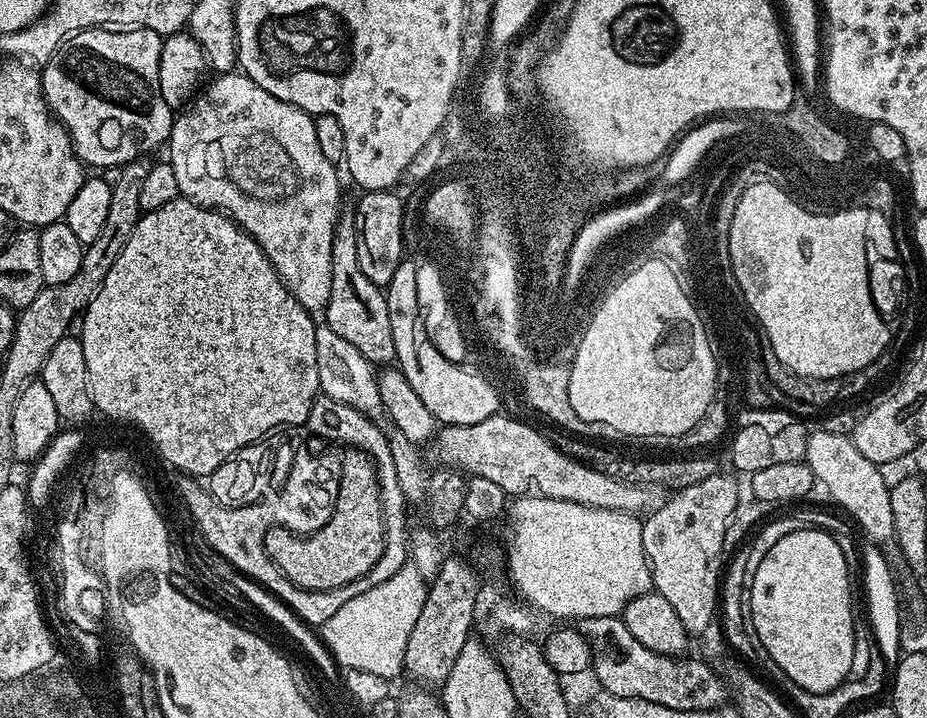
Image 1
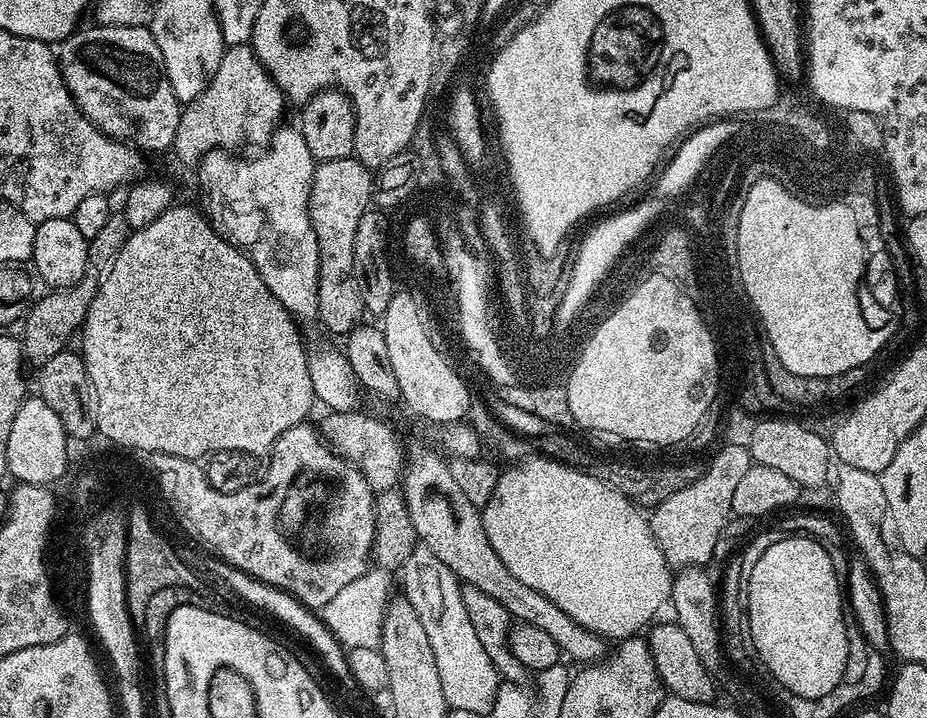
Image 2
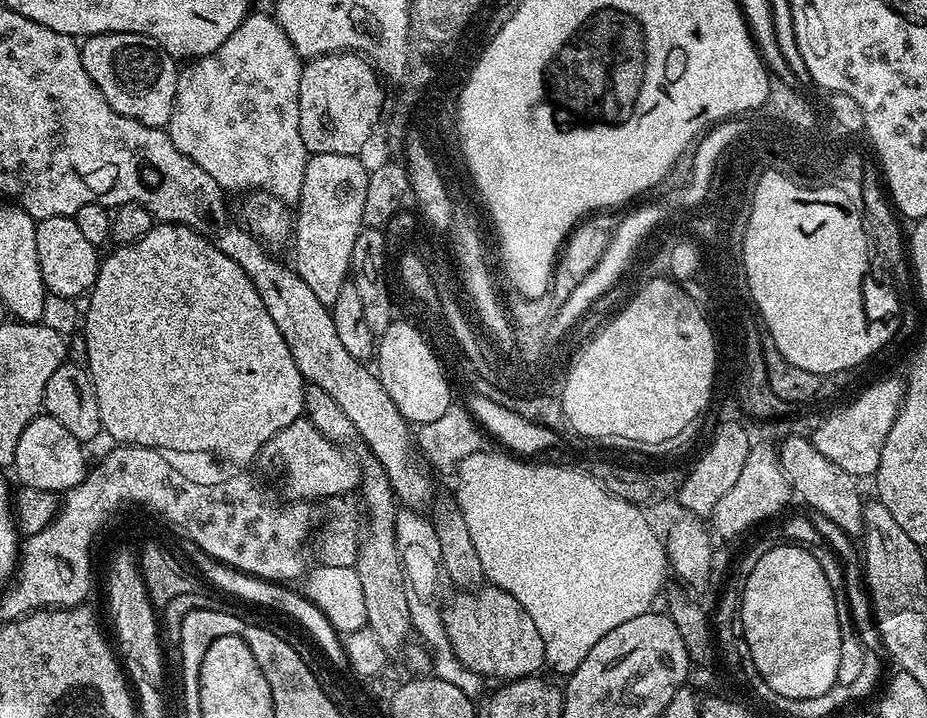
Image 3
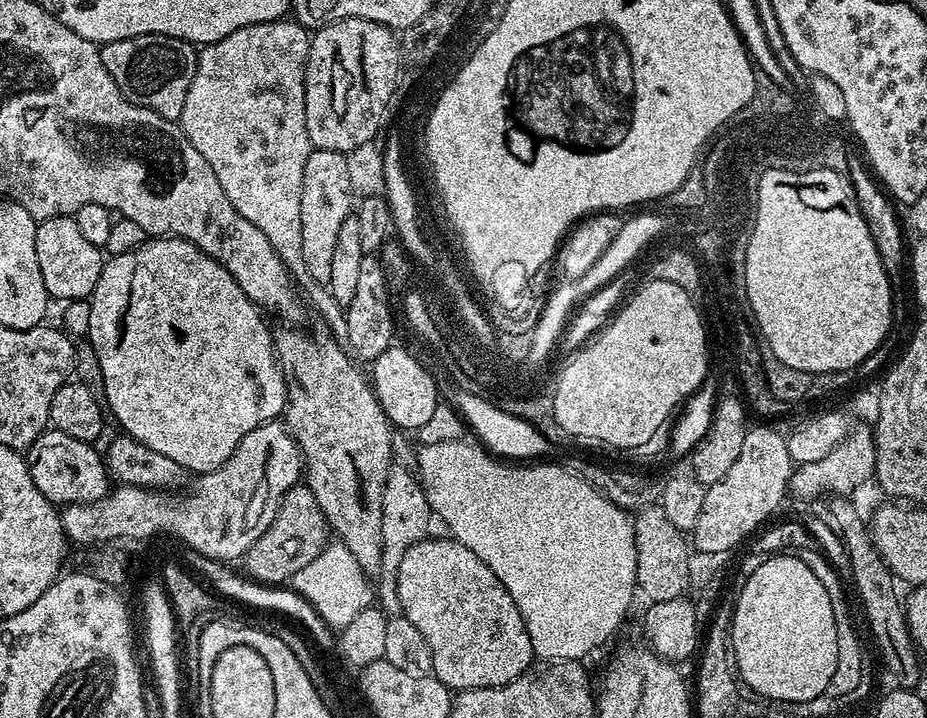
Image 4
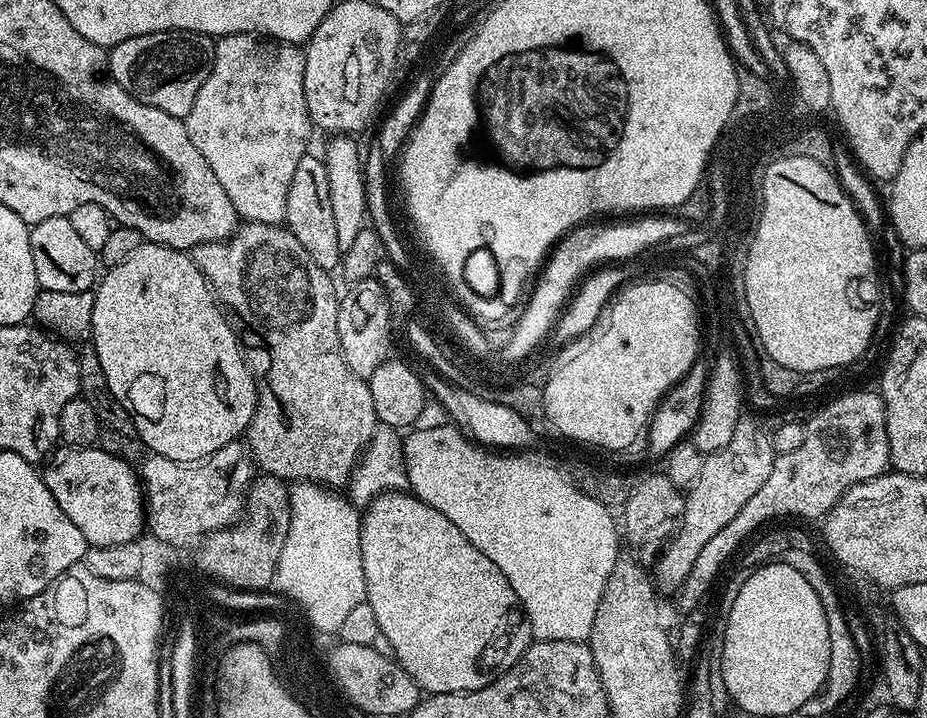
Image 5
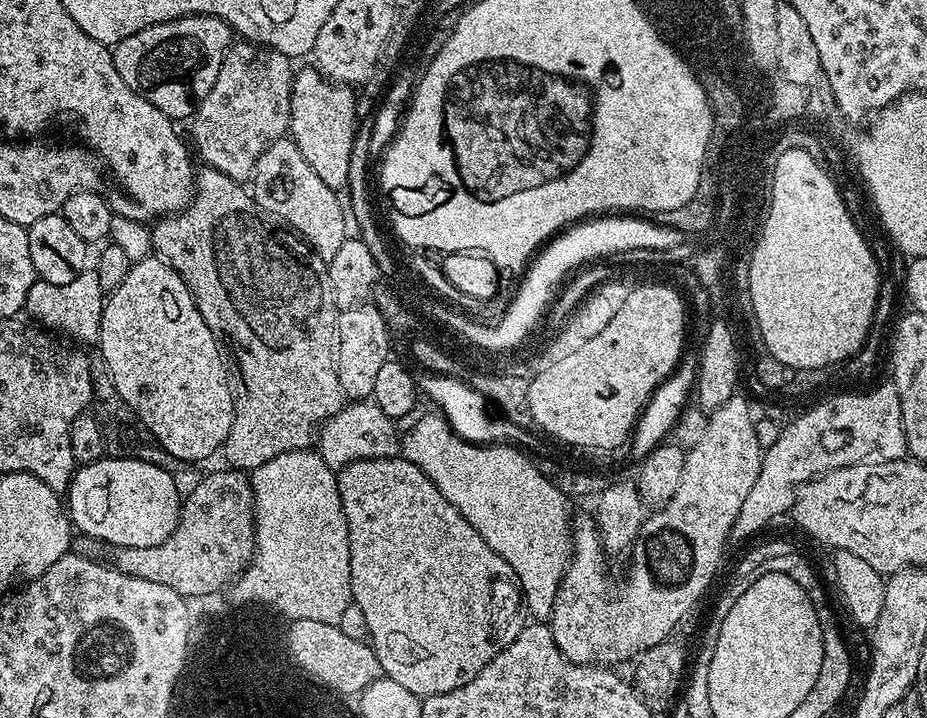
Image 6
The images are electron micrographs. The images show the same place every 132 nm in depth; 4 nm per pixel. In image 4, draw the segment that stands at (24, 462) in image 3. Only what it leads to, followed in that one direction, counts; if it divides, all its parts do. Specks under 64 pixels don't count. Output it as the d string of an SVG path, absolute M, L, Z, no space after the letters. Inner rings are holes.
M45 430L26 450L26 459L30 478L34 478L34 486L42 490L46 499L57 506L74 503L92 503L109 495L110 477L103 455L86 442L78 442L78 438L70 438L70 434L62 434L55 430Z

